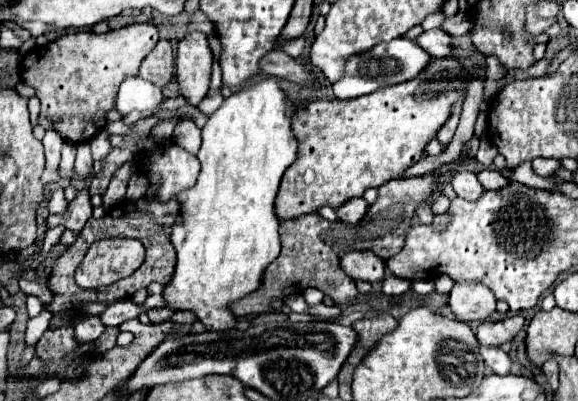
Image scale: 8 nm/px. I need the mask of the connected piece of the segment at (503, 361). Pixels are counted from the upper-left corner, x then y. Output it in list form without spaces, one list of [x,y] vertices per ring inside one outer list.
[[[481,346],[481,356],[483,356],[485,364],[495,374],[509,374],[511,360],[509,360],[509,354],[503,352],[503,348],[497,348],[497,346]]]

